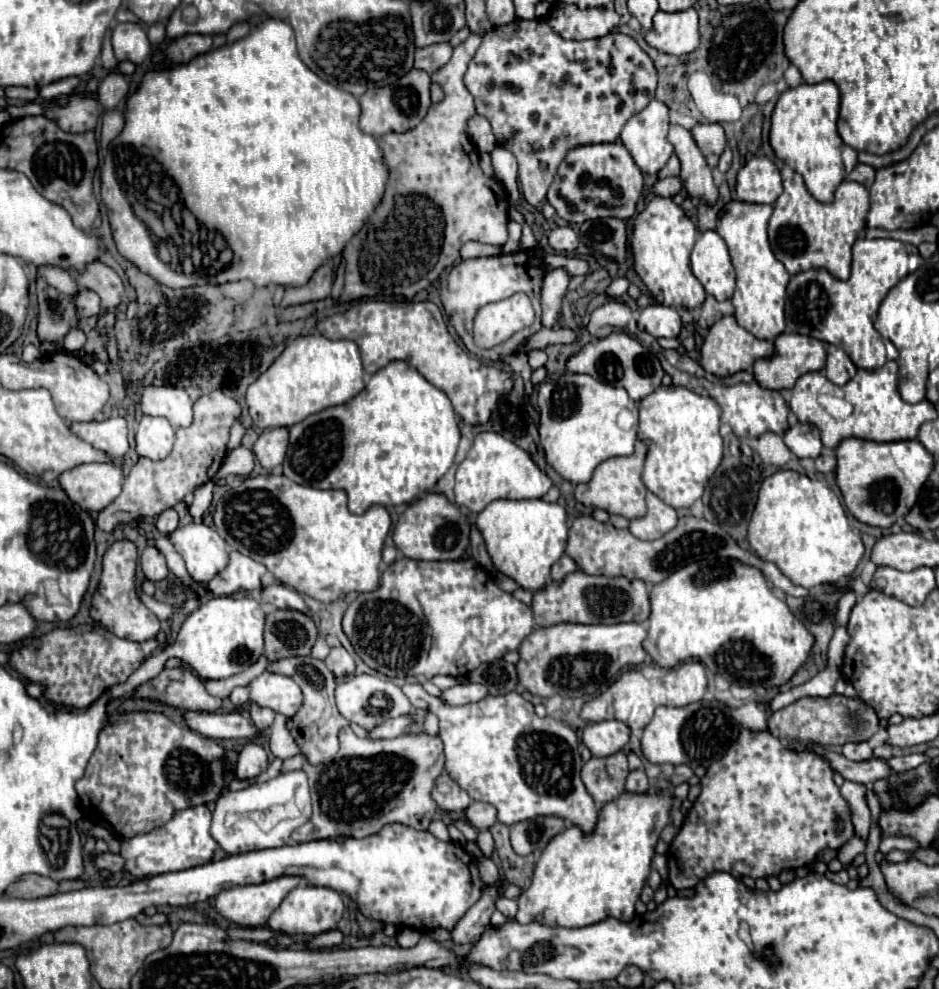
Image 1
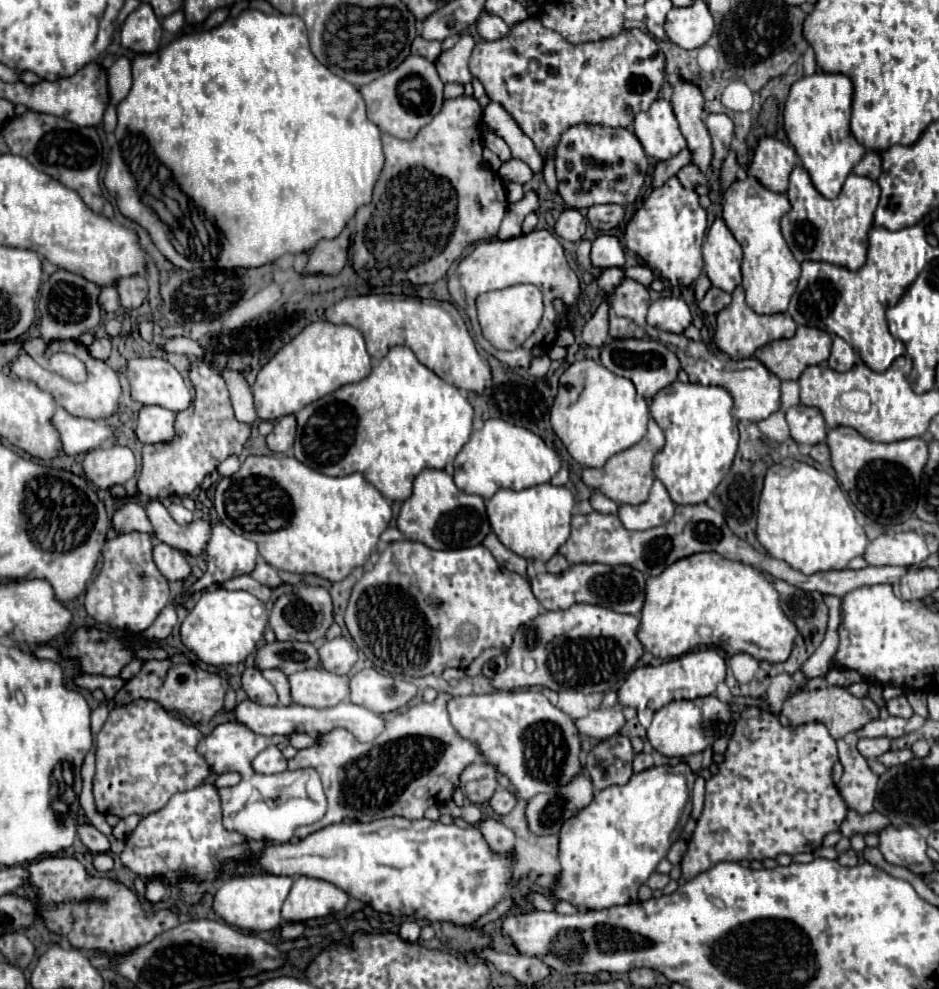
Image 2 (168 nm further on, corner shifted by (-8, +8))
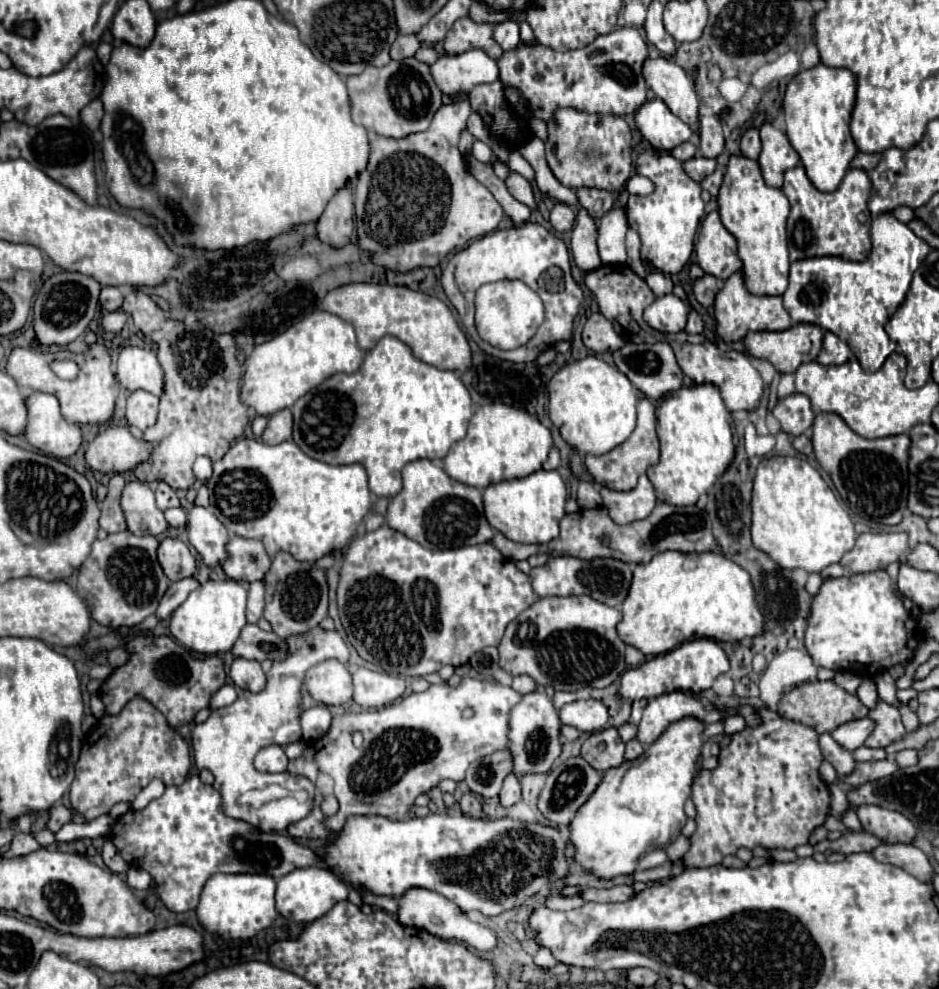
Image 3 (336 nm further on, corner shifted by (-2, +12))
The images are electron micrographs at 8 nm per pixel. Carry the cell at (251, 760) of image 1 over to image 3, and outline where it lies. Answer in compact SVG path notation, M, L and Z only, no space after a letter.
M272 744L272 746L262 748L262 750L256 754L254 766L256 766L256 770L260 770L260 772L284 772L286 766L288 766L288 758L286 758L282 746Z

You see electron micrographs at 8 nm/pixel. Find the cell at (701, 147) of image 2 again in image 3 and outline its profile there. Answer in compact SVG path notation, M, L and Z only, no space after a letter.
M648 58L644 64L644 78L648 88L654 90L658 98L686 122L692 132L698 132L698 94L692 78L682 66L666 58Z

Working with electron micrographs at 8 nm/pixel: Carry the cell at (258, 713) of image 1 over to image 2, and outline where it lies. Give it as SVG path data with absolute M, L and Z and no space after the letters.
M254 666L246 668L242 672L242 688L252 702L258 702L262 706L276 706L278 704L278 696L276 696L274 686Z

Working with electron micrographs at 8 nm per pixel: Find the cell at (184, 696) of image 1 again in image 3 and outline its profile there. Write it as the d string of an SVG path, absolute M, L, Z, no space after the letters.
M136 636L126 644L126 648L130 650L130 660L124 666L116 668L100 688L100 698L106 706L106 714L118 714L132 696L142 696L166 716L172 728L176 728L194 722L196 712L208 708L216 690L226 684L226 674L218 656L198 658L168 636Z

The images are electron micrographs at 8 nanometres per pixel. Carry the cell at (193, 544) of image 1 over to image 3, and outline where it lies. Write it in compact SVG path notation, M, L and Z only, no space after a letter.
M132 480L124 486L122 510L128 530L138 536L160 536L168 528L164 512L156 506L154 492L146 482Z

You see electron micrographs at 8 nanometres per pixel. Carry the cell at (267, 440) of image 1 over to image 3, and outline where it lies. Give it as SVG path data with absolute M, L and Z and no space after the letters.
M280 410L268 418L268 428L262 434L266 444L280 444L292 438L292 412Z

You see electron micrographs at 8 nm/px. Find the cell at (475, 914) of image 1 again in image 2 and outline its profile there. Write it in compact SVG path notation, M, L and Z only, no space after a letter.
M484 818L480 820L478 824L482 836L486 838L486 842L490 844L492 850L496 852L506 852L506 854L516 854L514 850L514 832L508 830L500 820L494 820L494 818Z

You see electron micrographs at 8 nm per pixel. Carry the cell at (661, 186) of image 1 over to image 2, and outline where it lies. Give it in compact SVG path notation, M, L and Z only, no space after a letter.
M688 164L678 172L678 180L684 188L698 188L708 182L708 176L696 164Z

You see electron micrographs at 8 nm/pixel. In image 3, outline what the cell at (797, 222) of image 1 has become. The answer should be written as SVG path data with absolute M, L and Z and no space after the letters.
M798 164L794 168L790 168L784 174L784 186L782 192L786 194L788 202L790 202L790 216L788 216L788 252L790 252L790 260L802 260L806 258L814 258L814 256L840 256L844 260L866 260L866 256L870 254L870 228L868 228L868 220L870 220L870 212L868 212L868 198L870 198L870 190L872 190L872 182L868 178L868 174L864 170L848 170L844 180L840 182L840 186L834 192L820 192L812 186L812 182L808 180L808 176L804 174L804 166Z

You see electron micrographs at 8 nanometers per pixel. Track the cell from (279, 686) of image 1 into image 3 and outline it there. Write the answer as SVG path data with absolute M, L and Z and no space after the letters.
M326 660L306 672L308 694L326 706L340 706L352 700L352 680L348 668L338 660Z

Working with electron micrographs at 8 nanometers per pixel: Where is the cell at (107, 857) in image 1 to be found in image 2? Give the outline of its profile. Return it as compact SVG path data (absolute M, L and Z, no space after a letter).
M78 822L76 824L76 834L92 854L102 854L102 852L110 850L110 840L102 832L98 832L92 824Z

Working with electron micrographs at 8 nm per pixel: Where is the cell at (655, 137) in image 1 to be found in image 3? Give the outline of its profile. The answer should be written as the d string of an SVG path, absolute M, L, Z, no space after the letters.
M660 98L642 104L634 116L634 122L644 140L660 150L670 150L692 138L690 128L674 116Z

